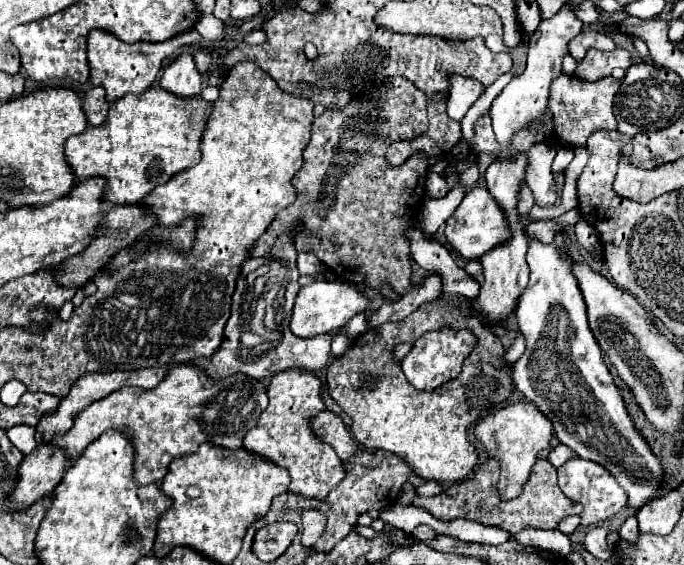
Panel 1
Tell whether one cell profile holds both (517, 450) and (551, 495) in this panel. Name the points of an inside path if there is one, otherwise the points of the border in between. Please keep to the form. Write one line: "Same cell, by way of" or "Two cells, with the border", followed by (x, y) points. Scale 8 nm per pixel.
Two cells, with the border (490, 457), (498, 460), (500, 464), (498, 493), (503, 500), (516, 498), (523, 493), (523, 488), (532, 476), (533, 466), (538, 460)

